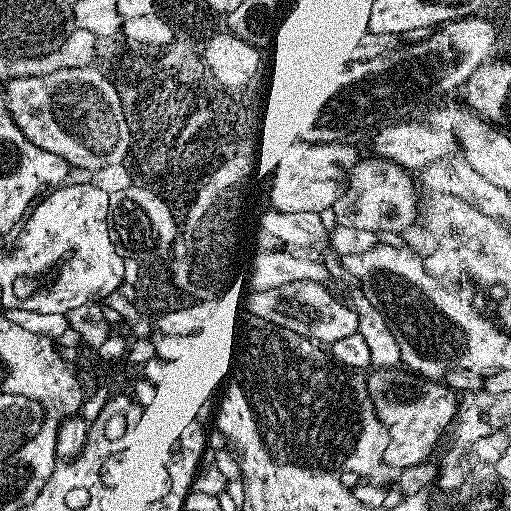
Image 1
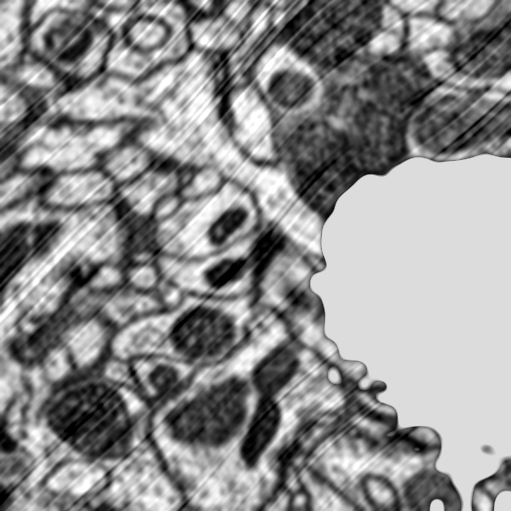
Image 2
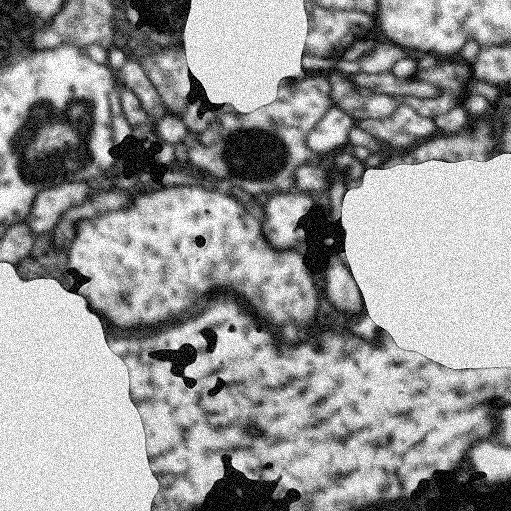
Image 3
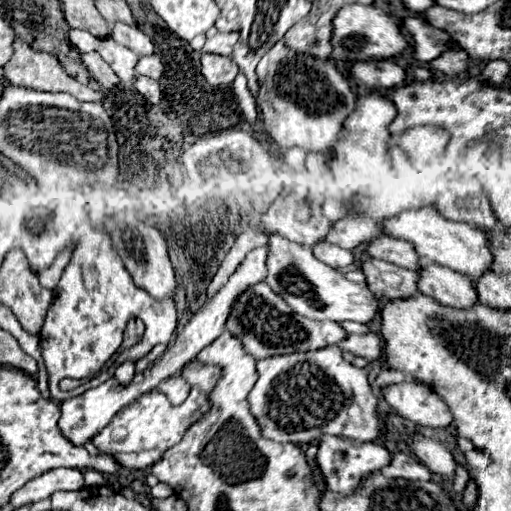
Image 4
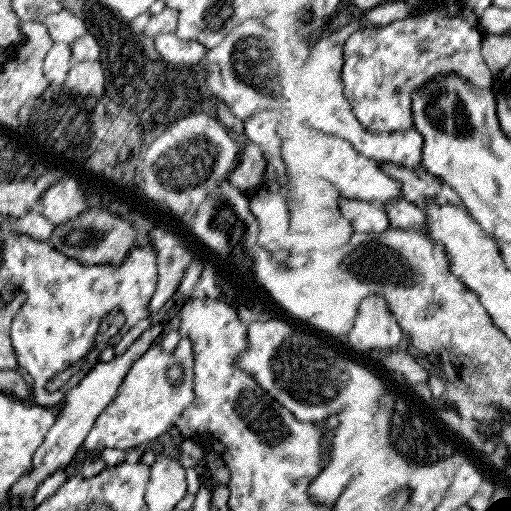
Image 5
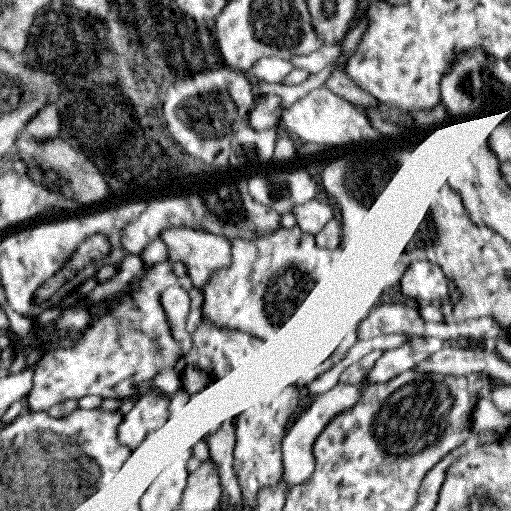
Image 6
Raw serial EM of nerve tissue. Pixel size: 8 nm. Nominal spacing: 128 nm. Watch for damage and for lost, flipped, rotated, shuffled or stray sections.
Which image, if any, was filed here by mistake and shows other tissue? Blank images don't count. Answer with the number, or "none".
3

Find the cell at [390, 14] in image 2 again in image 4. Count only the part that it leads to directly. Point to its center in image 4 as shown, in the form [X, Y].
[152, 68]

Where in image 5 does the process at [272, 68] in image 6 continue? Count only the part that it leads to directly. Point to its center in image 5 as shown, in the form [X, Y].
[260, 129]

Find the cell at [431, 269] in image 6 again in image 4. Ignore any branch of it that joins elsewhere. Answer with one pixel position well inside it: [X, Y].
[421, 405]

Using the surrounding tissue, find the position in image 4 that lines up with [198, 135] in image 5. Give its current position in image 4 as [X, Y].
[224, 152]

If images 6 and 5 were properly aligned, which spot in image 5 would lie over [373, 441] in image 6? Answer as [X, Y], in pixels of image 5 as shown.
[397, 447]

